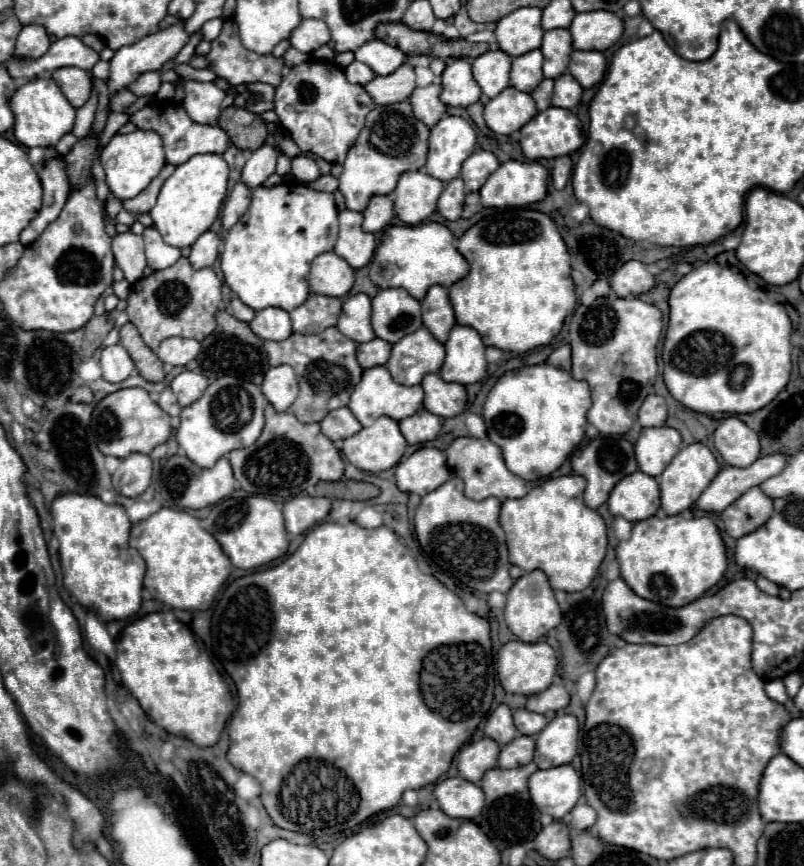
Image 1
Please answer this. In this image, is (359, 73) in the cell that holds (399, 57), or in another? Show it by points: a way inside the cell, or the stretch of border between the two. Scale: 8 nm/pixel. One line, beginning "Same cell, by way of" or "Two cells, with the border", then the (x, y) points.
Two cells, with the border (355, 60), (368, 65), (377, 76)

